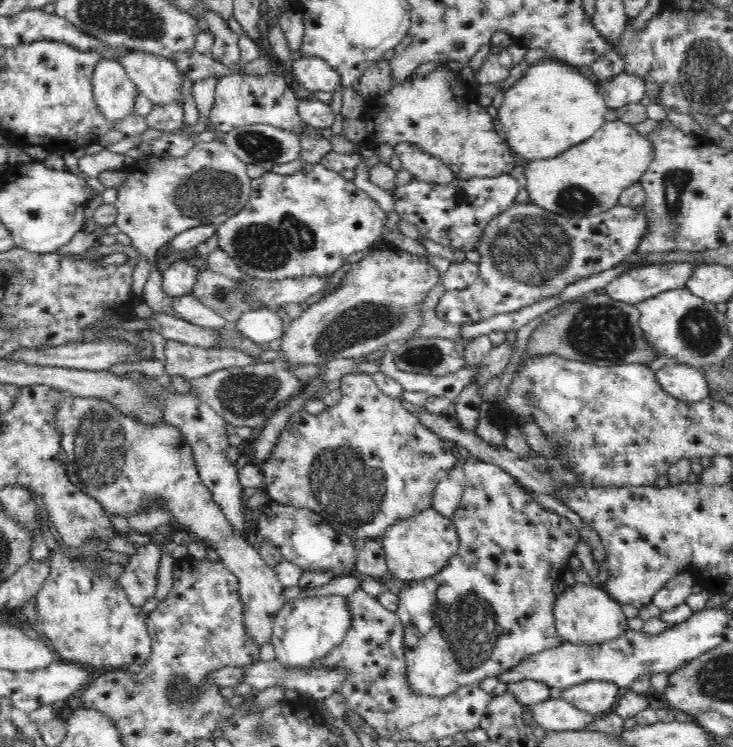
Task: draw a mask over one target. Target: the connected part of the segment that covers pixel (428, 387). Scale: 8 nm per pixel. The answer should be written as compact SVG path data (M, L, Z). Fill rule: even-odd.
M390 348L385 351L381 371L403 384L405 390L425 390L430 395L445 396L451 402L455 402L466 386L479 379L482 369L483 362L478 362L478 364L467 364L458 372L441 377L402 372L392 361L392 348Z

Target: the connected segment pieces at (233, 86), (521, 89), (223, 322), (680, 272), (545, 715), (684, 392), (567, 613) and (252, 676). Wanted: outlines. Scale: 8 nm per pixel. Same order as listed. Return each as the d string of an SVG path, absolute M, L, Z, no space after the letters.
M278 70L258 75L232 73L218 79L215 86L215 103L209 118L213 128L223 133L232 128L256 123L294 133L305 124L298 115L298 100L289 85L289 78Z
M543 58L538 64L527 66L524 74L510 84L497 101L497 116L503 124L507 142L522 158L550 158L566 148L590 138L602 124L608 112L604 98L599 94L598 83L591 82L581 70L574 71L572 65L562 60Z
M193 294L176 297L171 300L174 312L180 318L210 328L235 330L235 323L226 320L219 312L204 306Z
M656 262L633 267L612 279L604 290L606 294L630 304L664 292L684 288L695 273L693 262Z
M562 697L533 705L534 720L545 730L582 730L598 720L596 714L570 704Z
M668 362L655 372L655 377L668 394L680 400L696 402L709 395L703 370L692 364Z
M567 582L557 595L554 607L558 634L572 644L600 645L627 633L628 619L622 605L610 598L601 585Z
M277 660L261 661L247 666L247 682L258 690L282 687L284 690L296 690L312 699L330 696L336 688L336 682L342 675L336 671L326 671L309 666L286 666Z

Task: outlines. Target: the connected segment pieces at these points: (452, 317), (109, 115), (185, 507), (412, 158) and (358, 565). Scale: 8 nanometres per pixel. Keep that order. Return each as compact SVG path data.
M514 201L507 211L492 218L484 229L476 248L481 254L476 282L462 290L446 289L436 304L436 316L448 324L474 324L497 314L522 310L560 293L568 284L612 268L622 258L637 250L640 242L649 234L649 222L645 202L634 207L618 202L600 214L582 215L573 219L544 211L530 202Z
M99 57L90 83L95 104L107 120L133 112L137 88L119 59Z
M74 395L68 397L59 408L59 430L63 435L64 452L68 455L67 468L72 483L94 498L101 508L111 515L128 517L139 510L143 499L164 497L170 505L170 513L174 515L173 527L179 524L194 537L203 539L208 546L215 548L228 570L237 577L242 601L242 625L246 638L254 642L258 649L271 642L274 617L287 601L285 588L278 580L275 568L268 566L257 553L257 546L249 545L242 537L234 535L233 526L228 523L222 510L212 501L208 489L199 480L192 450L180 431L166 422L152 426L141 425L134 419L122 416L112 405L104 401Z
M402 143L394 147L394 152L400 159L401 166L412 174L413 179L440 186L449 185L456 179L440 159L424 154L416 146Z
M382 537L367 540L364 546L356 549L354 571L363 577L373 577L377 580L387 573L387 560Z

